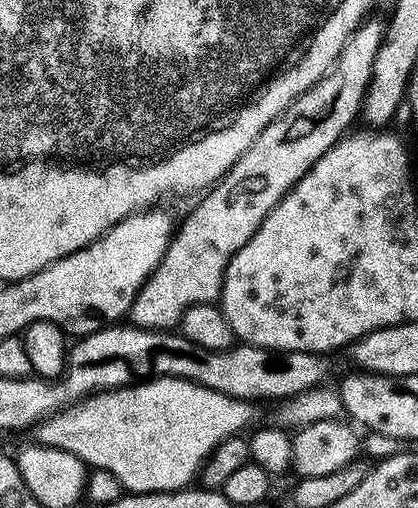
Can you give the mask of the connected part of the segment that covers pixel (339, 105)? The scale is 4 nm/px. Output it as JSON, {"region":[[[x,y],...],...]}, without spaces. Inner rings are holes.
{"region":[[[367,16],[344,43],[334,68],[308,91],[301,93],[285,113],[238,156],[238,160],[205,194],[206,197],[177,226],[158,269],[142,285],[128,317],[139,329],[170,331],[193,305],[208,305],[222,296],[222,280],[231,259],[252,239],[264,219],[294,184],[310,170],[337,141],[347,136],[350,124],[359,120],[362,100],[370,89],[372,67],[386,35],[383,18]]]}

